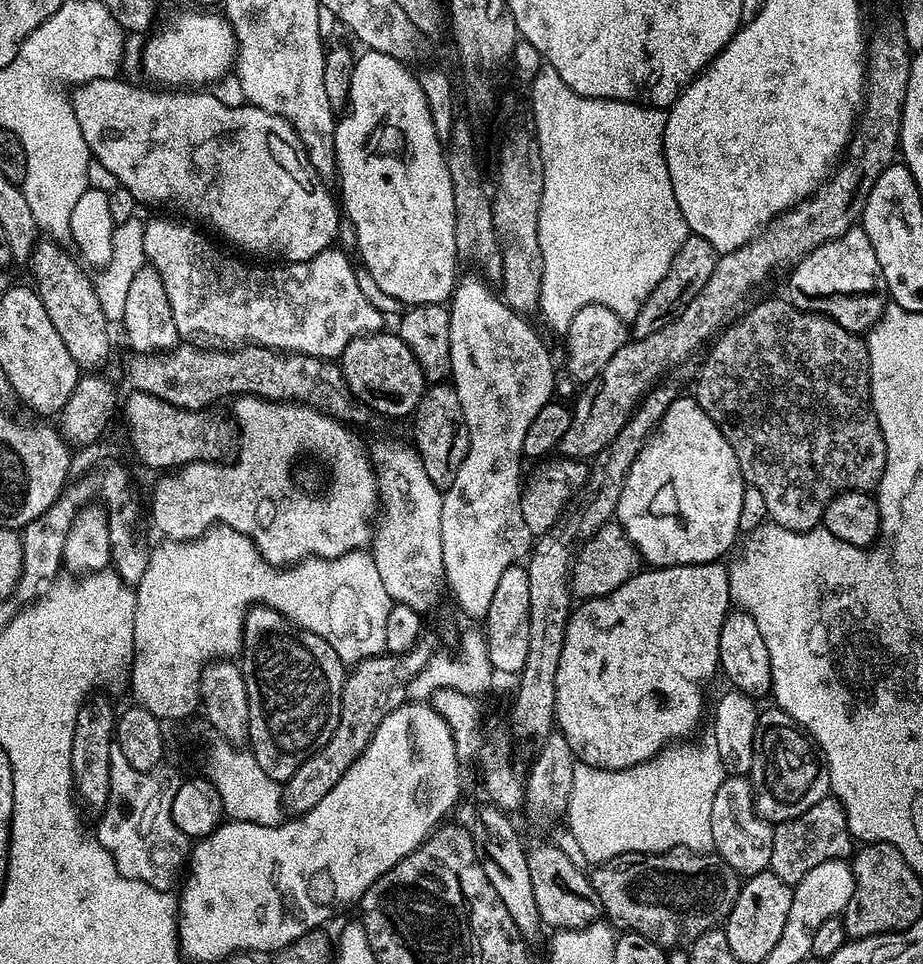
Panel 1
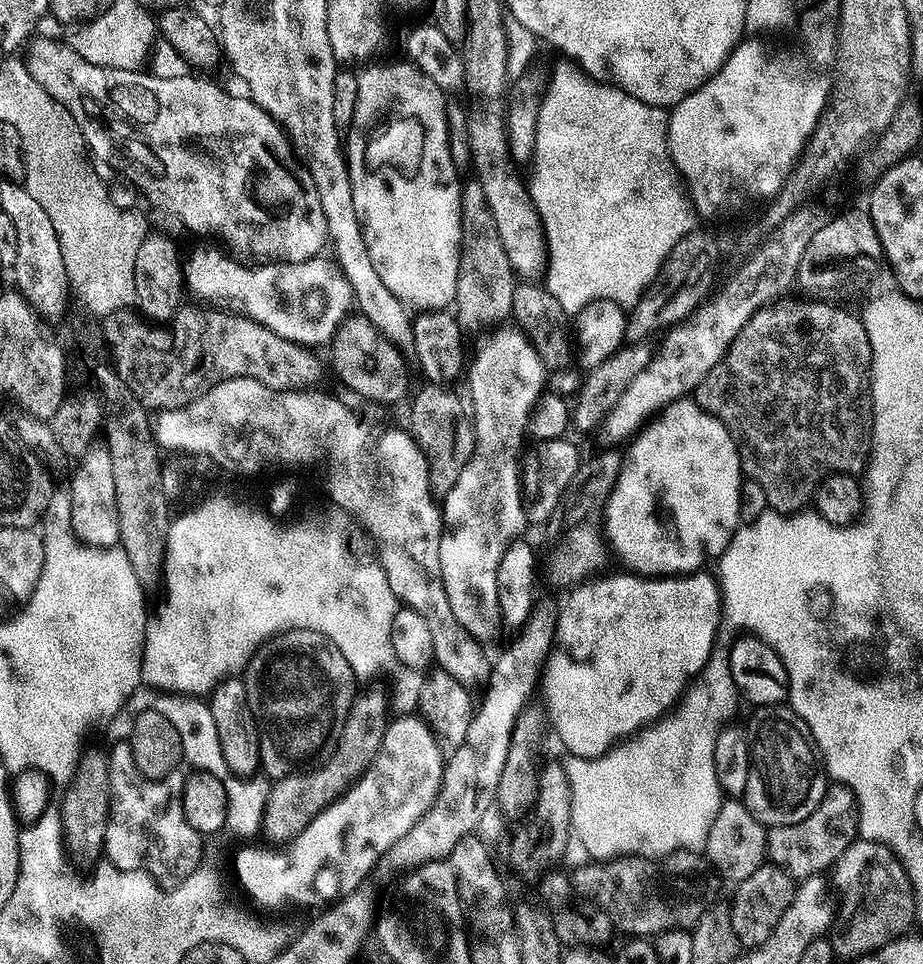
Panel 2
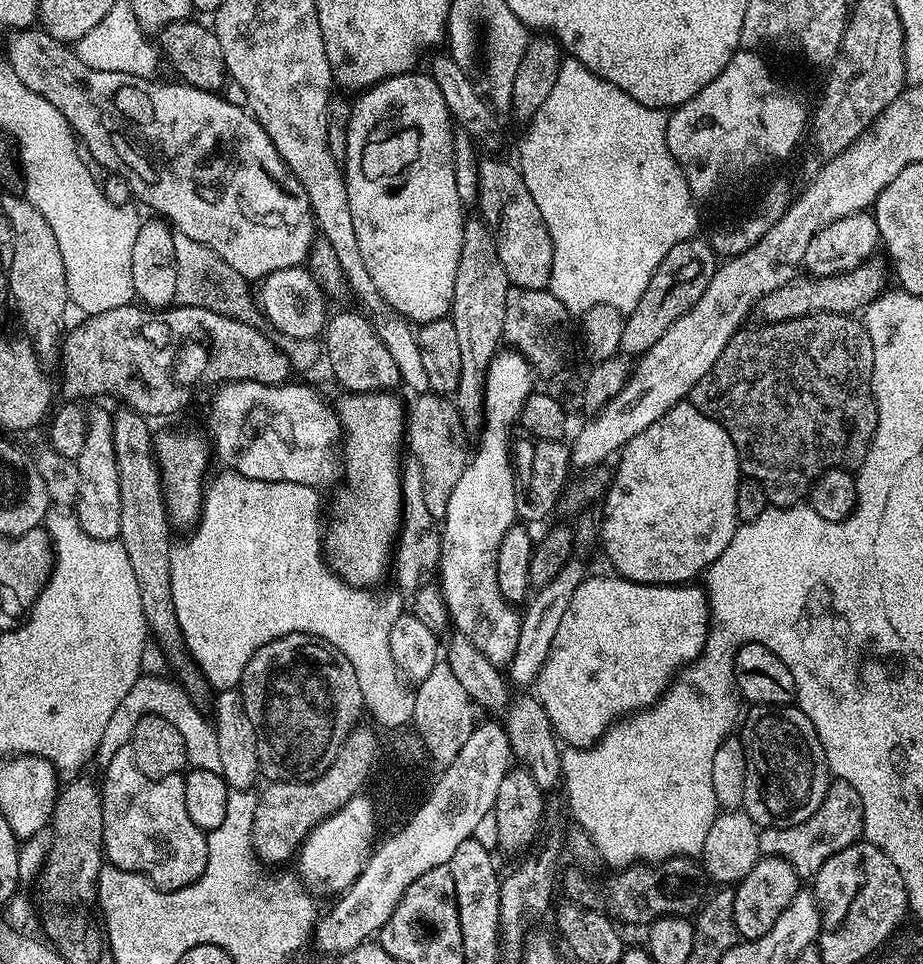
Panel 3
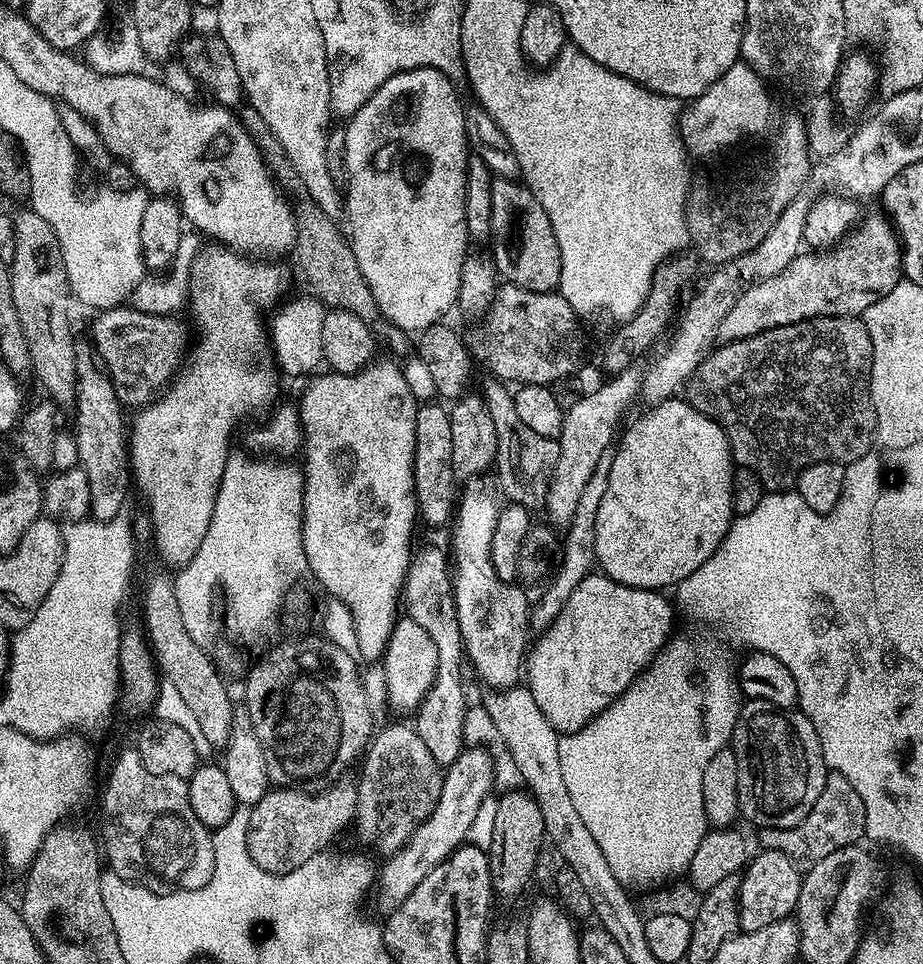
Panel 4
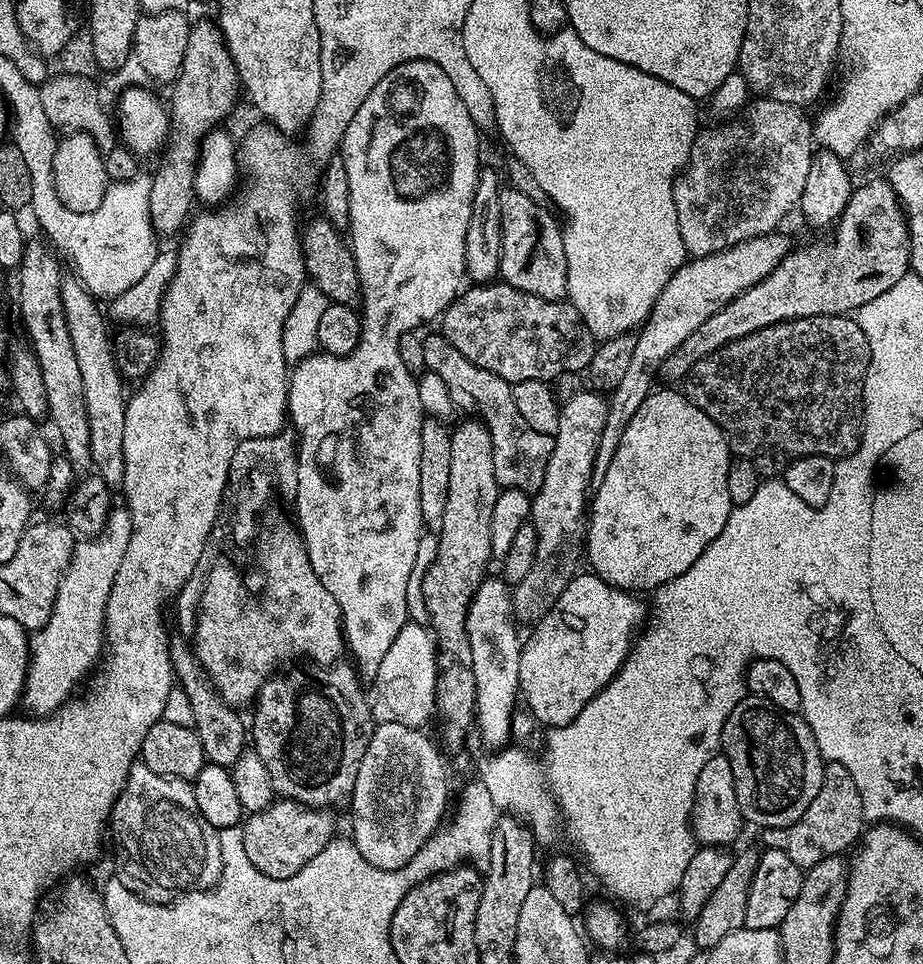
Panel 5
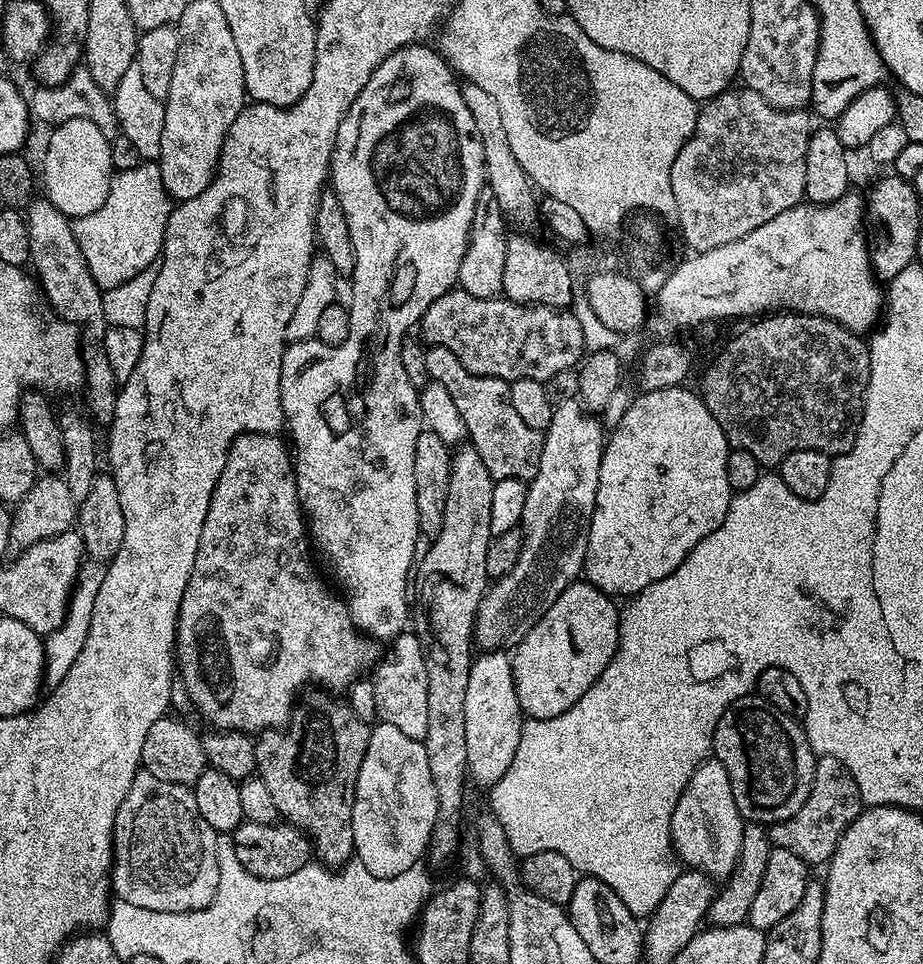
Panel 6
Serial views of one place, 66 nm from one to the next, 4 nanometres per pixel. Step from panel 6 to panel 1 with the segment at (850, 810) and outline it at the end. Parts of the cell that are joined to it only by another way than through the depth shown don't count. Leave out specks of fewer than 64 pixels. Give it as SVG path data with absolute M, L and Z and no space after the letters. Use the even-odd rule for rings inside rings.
M823 796L810 810L798 814L789 820L779 821L772 830L772 849L770 850L769 869L787 884L795 885L814 866L822 866L822 862L843 860L854 852L854 837L848 829L846 810L835 796Z

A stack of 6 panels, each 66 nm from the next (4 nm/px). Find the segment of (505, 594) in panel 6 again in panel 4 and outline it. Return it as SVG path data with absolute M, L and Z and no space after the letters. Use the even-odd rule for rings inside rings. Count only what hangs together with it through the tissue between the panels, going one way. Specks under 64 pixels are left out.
M631 371L613 375L609 384L593 390L589 396L567 405L564 414L564 425L559 434L560 457L554 466L550 490L546 494L543 511L548 512L547 519L556 526L567 526L574 518L578 507L578 497L592 476L595 463L602 452L613 445L621 431L620 419L624 411L632 404L636 396L636 380ZM617 431L617 432L616 432ZM613 439L613 440L612 440ZM561 524L561 525L560 525Z

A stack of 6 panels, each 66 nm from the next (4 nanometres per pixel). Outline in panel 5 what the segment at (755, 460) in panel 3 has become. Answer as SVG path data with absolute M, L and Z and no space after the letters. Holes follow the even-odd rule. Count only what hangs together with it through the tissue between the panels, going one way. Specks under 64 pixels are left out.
M847 315L843 316L811 316L810 318L798 318L797 320L787 320L781 324L775 324L774 326L766 326L762 330L758 330L754 334L746 334L746 338L738 338L734 342L727 344L725 348L719 348L714 354L710 354L706 358L702 358L696 365L689 370L687 376L682 381L682 391L688 399L694 402L694 406L698 406L698 410L702 410L707 414L712 421L714 421L724 431L724 436L728 440L728 450L733 457L749 460L754 462L754 466L761 474L780 474L784 469L792 463L793 460L798 458L806 458L807 456L831 456L833 458L843 458L854 452L860 444L860 437L864 430L864 383L866 382L866 374L868 373L868 367L870 366L870 346L866 342L866 334L860 325L856 323L855 319L849 318Z

